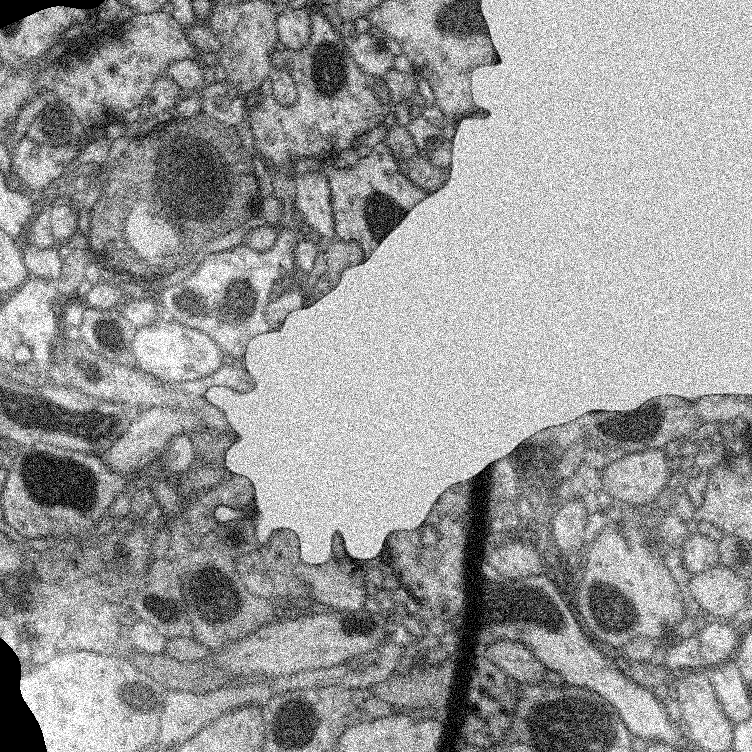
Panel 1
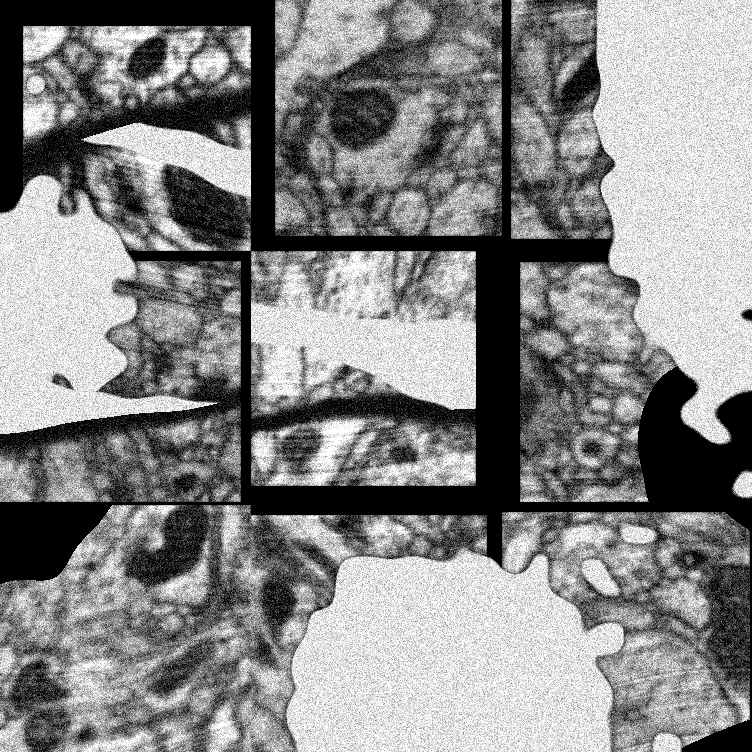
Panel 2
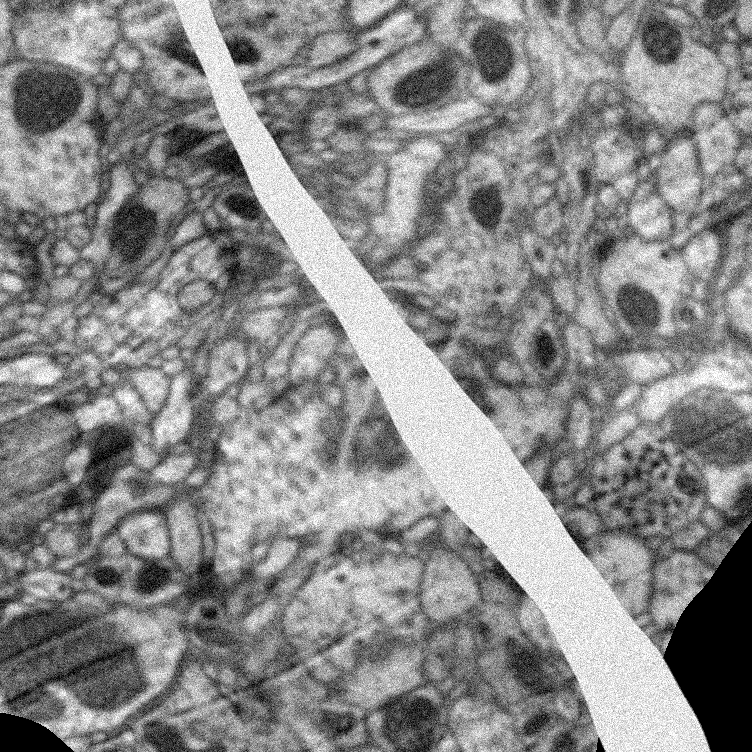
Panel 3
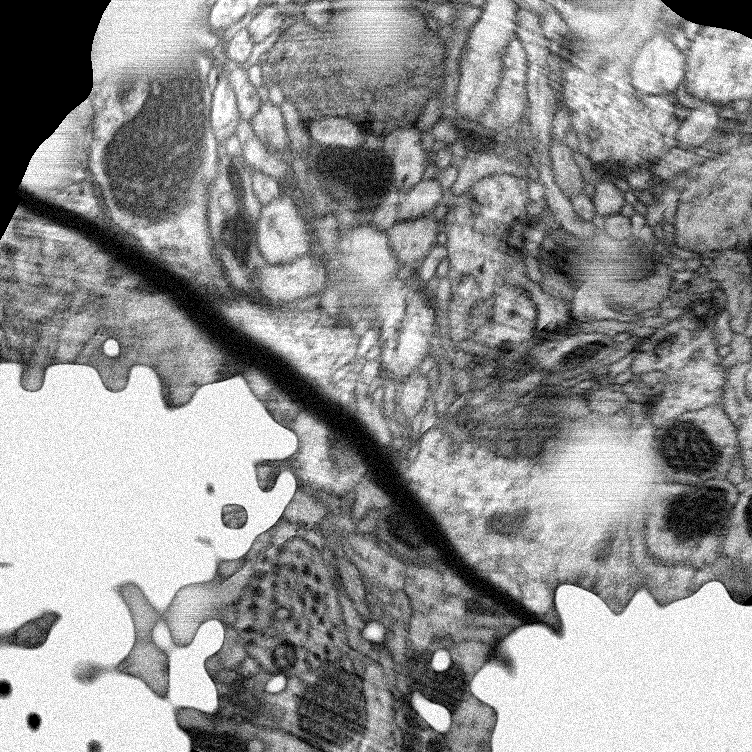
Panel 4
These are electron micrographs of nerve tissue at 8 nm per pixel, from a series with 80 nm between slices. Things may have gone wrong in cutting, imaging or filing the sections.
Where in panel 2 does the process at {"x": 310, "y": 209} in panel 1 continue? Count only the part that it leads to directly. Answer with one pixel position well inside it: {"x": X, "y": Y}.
{"x": 32, "y": 40}

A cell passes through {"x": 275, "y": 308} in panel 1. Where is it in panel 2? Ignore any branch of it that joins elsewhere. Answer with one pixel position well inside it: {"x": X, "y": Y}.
{"x": 146, "y": 272}

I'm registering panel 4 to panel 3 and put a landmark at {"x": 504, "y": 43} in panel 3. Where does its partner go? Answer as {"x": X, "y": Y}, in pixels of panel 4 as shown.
{"x": 700, "y": 524}

